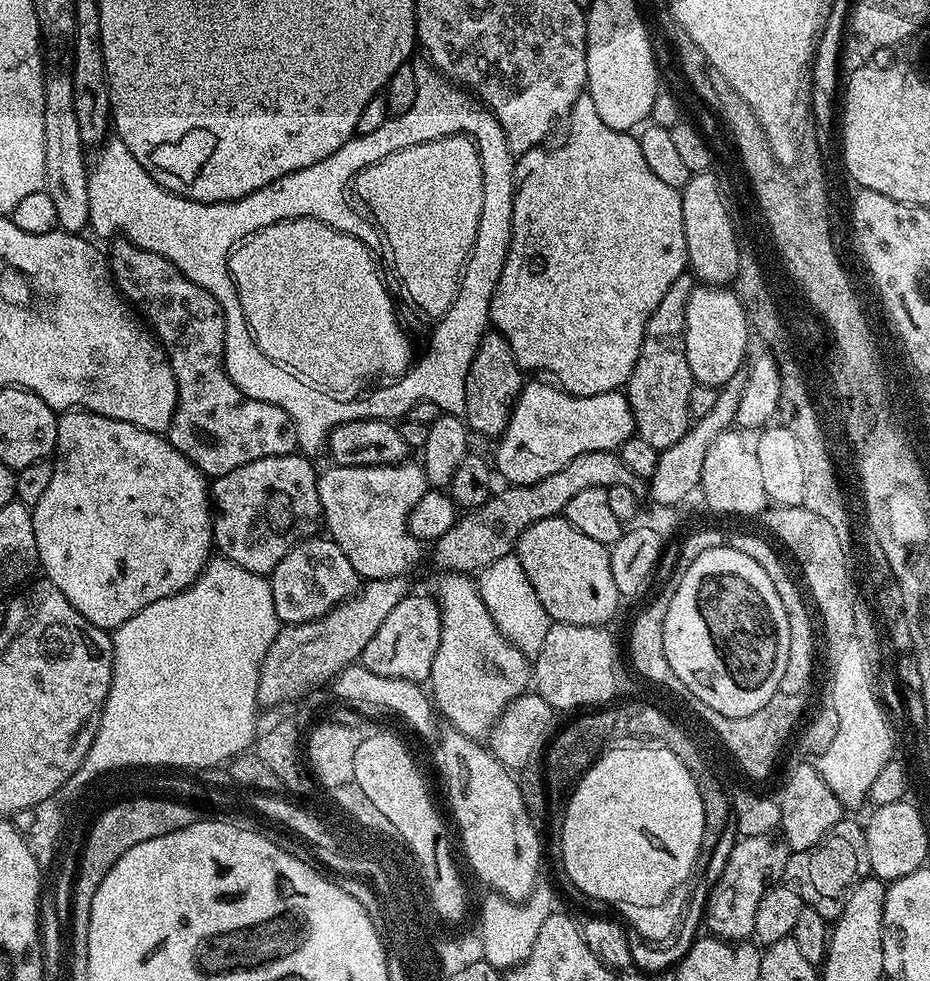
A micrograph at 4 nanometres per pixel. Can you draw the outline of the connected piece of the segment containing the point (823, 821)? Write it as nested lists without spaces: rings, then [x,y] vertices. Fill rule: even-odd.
[[[797,763],[793,768],[793,772],[785,778],[784,785],[781,786],[780,793],[778,793],[780,801],[780,827],[778,832],[791,851],[801,852],[802,850],[810,850],[818,842],[822,842],[824,835],[845,815],[846,809],[843,804],[838,802],[834,790],[830,790],[830,786],[826,786],[826,782],[822,782],[822,774],[818,774],[814,767]]]

